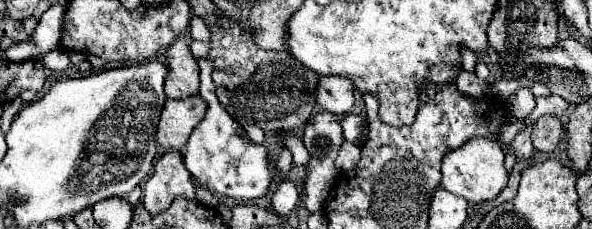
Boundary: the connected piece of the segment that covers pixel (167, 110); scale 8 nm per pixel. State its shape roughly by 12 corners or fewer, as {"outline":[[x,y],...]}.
{"outline":[[201,96],[167,100],[157,126],[163,148],[183,150],[203,120]]}

